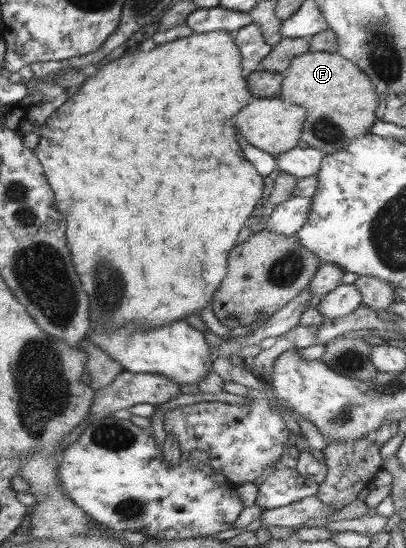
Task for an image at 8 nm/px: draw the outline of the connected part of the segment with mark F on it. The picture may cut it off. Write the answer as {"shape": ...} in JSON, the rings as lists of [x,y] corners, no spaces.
{"shape":[[[309,51],[303,55],[294,57],[289,67],[282,73],[282,84],[279,97],[286,102],[297,104],[307,110],[301,135],[302,144],[319,149],[325,155],[331,155],[335,151],[345,149],[356,137],[368,134],[371,126],[377,121],[376,109],[382,98],[377,93],[373,82],[363,70],[352,61],[337,53],[326,51]]]}

